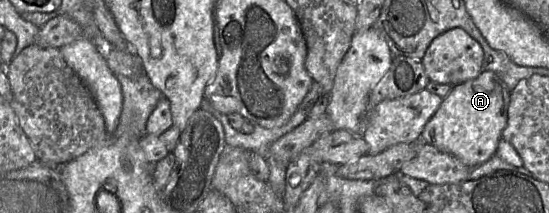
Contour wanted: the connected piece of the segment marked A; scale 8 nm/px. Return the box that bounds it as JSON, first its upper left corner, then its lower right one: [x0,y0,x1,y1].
[420,70,510,167]

